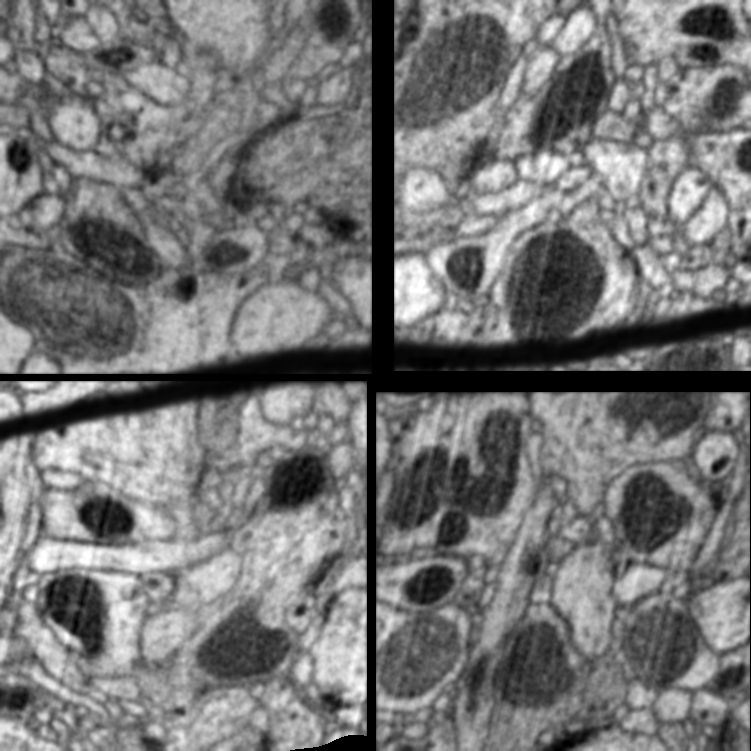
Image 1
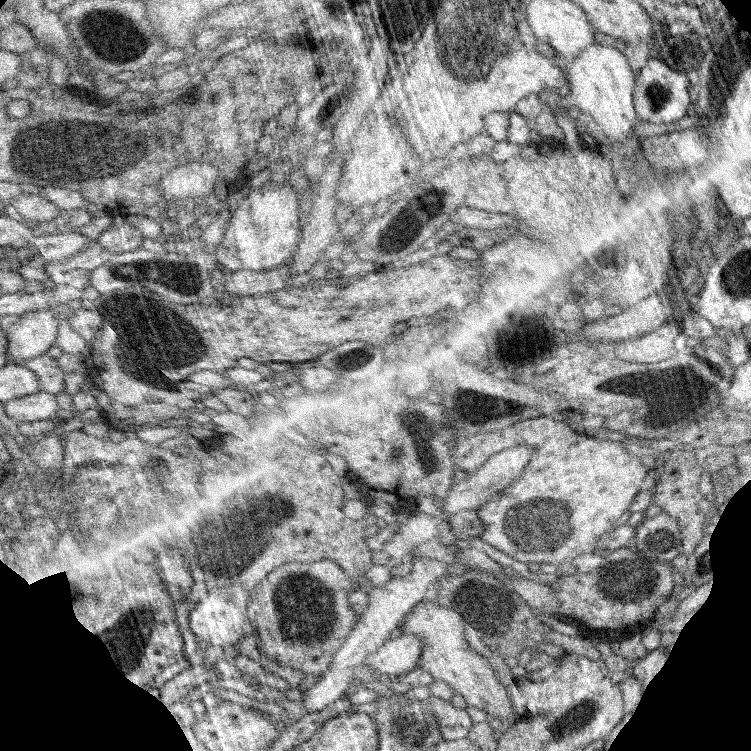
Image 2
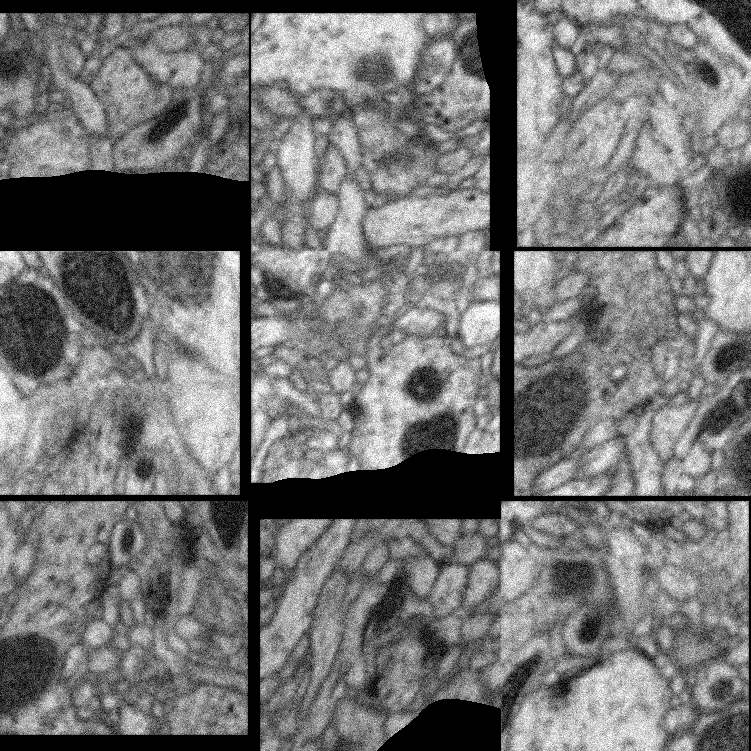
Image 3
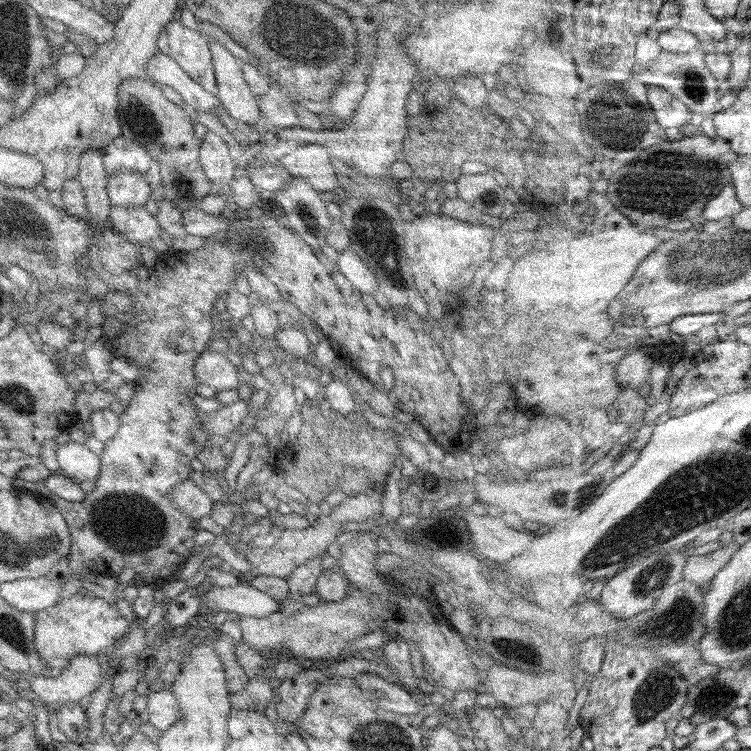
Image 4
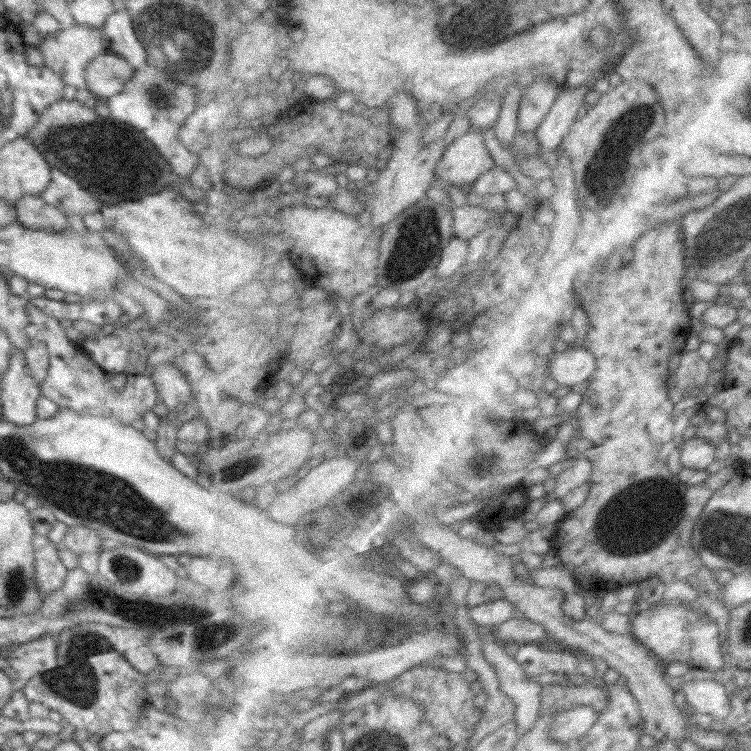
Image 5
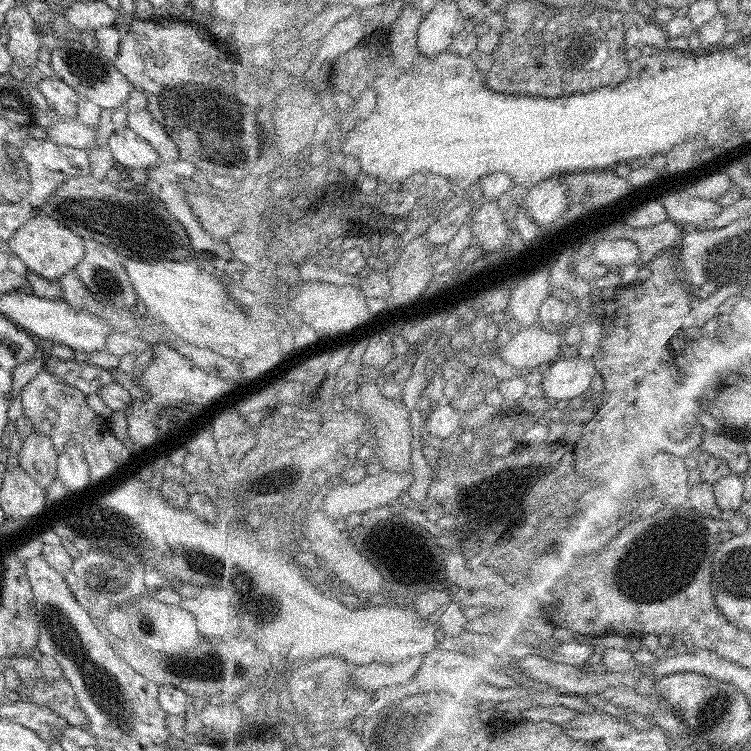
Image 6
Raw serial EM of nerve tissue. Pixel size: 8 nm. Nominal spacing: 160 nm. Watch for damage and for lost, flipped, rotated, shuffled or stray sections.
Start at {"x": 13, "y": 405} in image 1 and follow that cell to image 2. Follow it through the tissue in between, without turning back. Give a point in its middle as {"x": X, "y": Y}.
{"x": 602, "y": 83}

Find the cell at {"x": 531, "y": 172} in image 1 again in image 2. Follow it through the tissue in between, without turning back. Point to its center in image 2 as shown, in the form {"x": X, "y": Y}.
{"x": 59, "y": 247}

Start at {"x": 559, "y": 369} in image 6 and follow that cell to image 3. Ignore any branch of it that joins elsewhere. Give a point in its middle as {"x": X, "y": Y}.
{"x": 135, "y": 725}

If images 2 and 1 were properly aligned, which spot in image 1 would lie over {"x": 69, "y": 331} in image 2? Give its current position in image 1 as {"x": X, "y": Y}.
{"x": 602, "y": 200}

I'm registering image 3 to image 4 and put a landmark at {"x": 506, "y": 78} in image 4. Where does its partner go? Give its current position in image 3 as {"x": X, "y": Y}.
{"x": 28, "y": 485}

